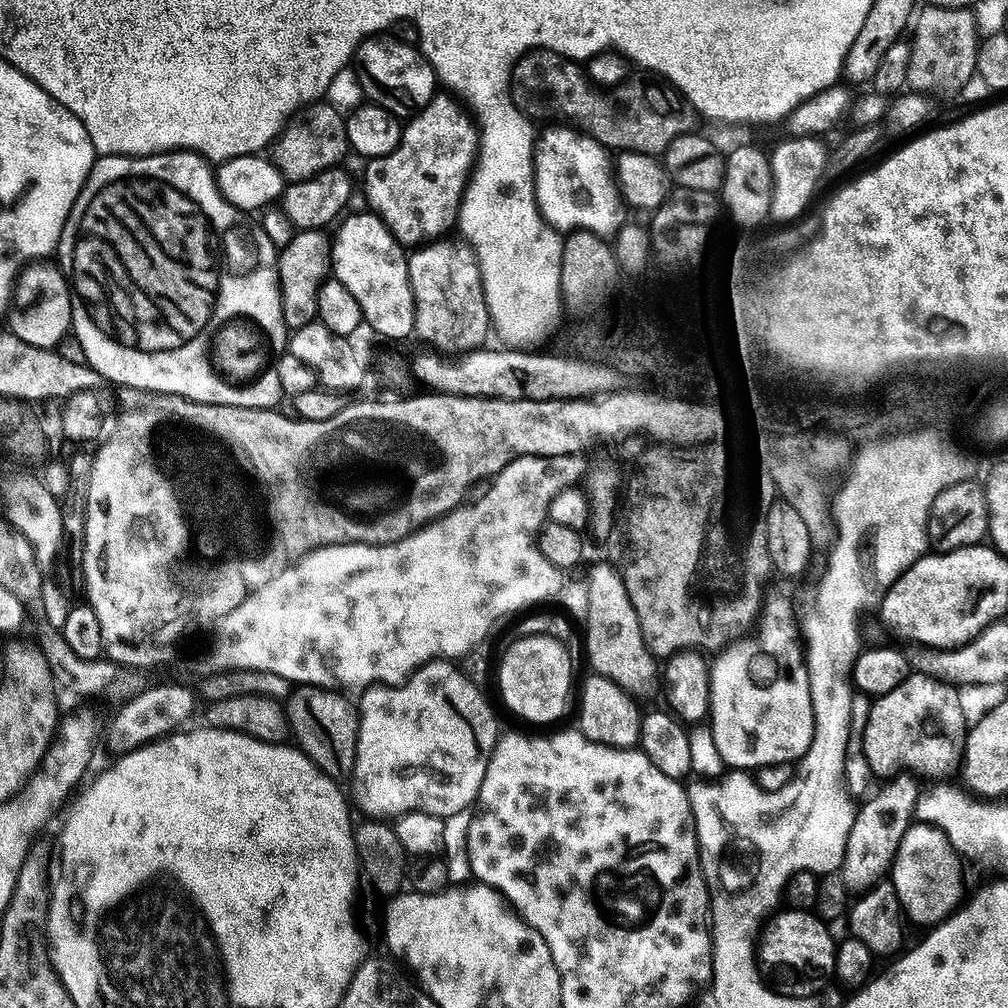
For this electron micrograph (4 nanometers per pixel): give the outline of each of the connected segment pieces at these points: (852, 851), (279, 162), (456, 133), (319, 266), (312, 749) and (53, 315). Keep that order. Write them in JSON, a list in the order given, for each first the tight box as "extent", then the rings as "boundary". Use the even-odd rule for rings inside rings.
[{"extent":[838,774,921,890],"boundary":[[[897,774],[880,788],[877,796],[872,796],[864,805],[859,805],[854,822],[850,826],[850,834],[846,838],[844,862],[838,871],[844,885],[849,890],[867,890],[873,884],[881,883],[883,874],[891,869],[892,860],[896,856],[898,846],[913,823],[913,808],[921,789],[917,781],[908,774]]]},{"extent":[270,102,349,182],"boundary":[[[317,102],[300,109],[284,125],[279,136],[270,145],[270,159],[285,181],[295,182],[314,178],[327,168],[337,167],[341,163],[340,159],[346,154],[349,155],[345,119],[345,113],[339,112],[332,104]]]},{"extent":[364,95,478,246],"boundary":[[[451,95],[433,96],[428,105],[413,116],[416,117],[409,124],[407,121],[403,125],[399,146],[385,156],[371,157],[364,168],[364,196],[369,204],[367,207],[379,216],[390,234],[394,234],[394,238],[405,246],[439,241],[445,235],[443,232],[451,224],[453,227],[457,223],[464,186],[478,155],[478,129],[473,117]]]},{"extent":[279,228,332,329],"boundary":[[[319,228],[297,231],[289,244],[279,249],[280,304],[284,308],[285,325],[289,329],[301,328],[317,319],[318,294],[331,272],[332,240],[327,231]]]},{"extent":[286,684,360,776],"boundary":[[[301,684],[293,687],[286,697],[286,711],[291,735],[296,736],[305,756],[322,769],[327,776],[348,776],[356,761],[356,743],[360,729],[360,713],[357,705],[344,696],[343,691],[332,686]]]},{"extent":[6,262,74,349],"boundary":[[[32,262],[21,271],[16,278],[16,283],[12,290],[12,299],[10,307],[6,313],[8,319],[7,327],[18,338],[22,338],[24,342],[30,342],[32,346],[39,348],[55,349],[57,344],[65,336],[69,335],[72,324],[72,296],[74,300],[74,292],[68,289],[68,280],[55,268],[52,264],[42,264],[43,262]]]}]

